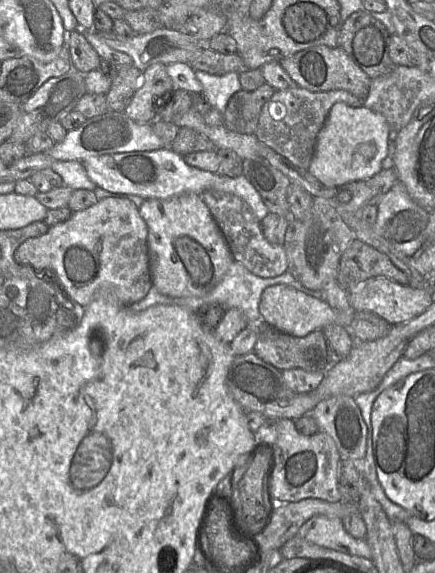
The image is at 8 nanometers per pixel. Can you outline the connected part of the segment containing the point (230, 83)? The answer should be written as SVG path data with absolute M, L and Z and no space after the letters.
M196 70L195 75L202 84L202 94L206 97L211 107L216 108L222 115L230 97L242 90L239 82L239 73L237 72L213 75Z

